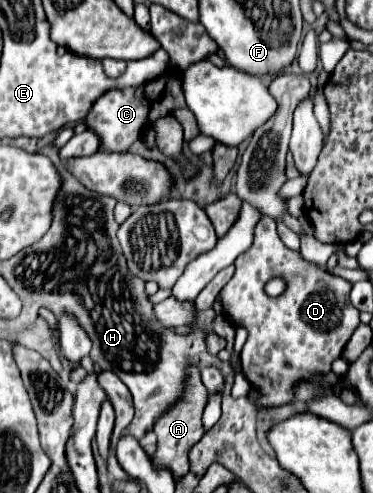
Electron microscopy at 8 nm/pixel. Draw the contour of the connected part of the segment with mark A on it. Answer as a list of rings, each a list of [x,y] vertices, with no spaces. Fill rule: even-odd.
[[[188,365],[186,367],[186,381],[184,381],[184,385],[186,387],[184,387],[182,395],[176,399],[176,403],[170,409],[166,409],[154,421],[154,433],[158,437],[158,449],[156,449],[156,455],[154,455],[154,463],[160,465],[160,467],[172,469],[174,477],[184,477],[190,471],[188,462],[189,451],[204,434],[204,429],[200,425],[200,417],[202,417],[204,401],[206,401],[208,393],[204,393],[204,385],[200,381],[200,369],[196,365]]]

